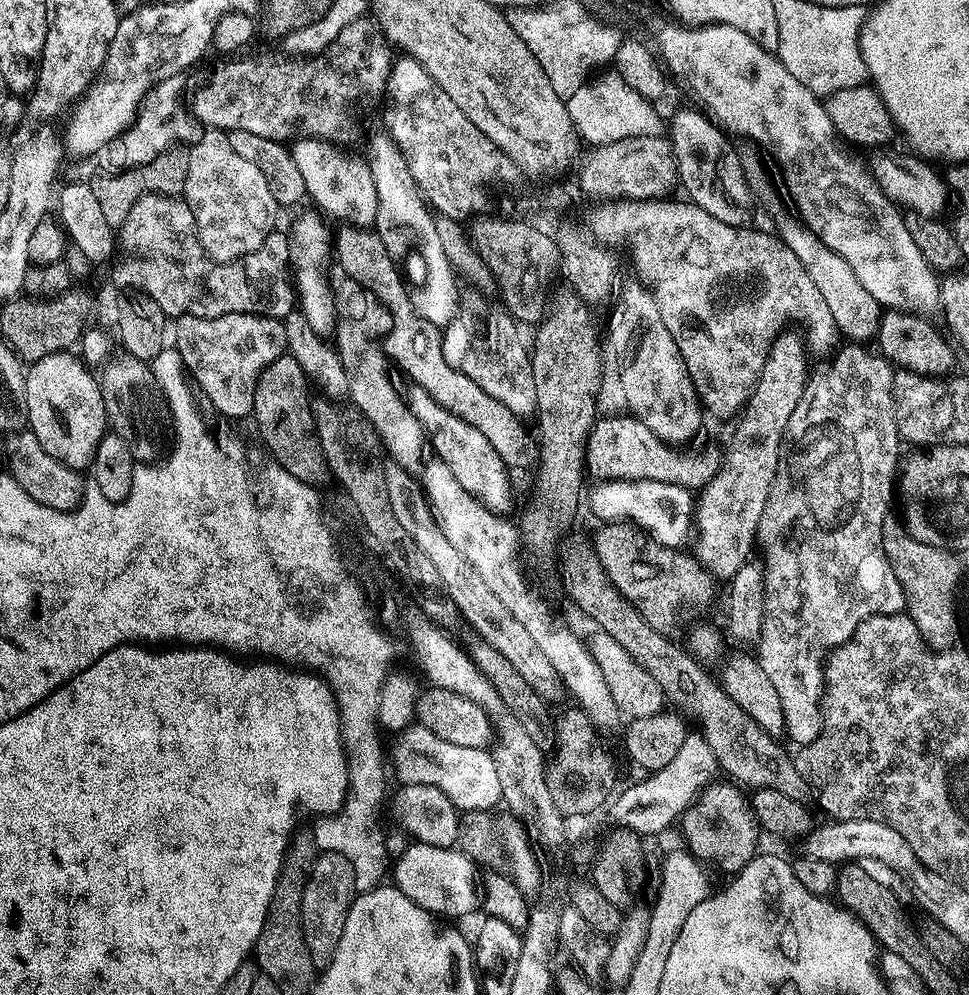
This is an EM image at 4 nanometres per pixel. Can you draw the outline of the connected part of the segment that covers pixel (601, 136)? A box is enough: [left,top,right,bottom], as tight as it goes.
[566,70,654,146]

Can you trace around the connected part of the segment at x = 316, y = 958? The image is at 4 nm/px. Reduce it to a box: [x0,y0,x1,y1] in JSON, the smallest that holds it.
[300,852,357,970]

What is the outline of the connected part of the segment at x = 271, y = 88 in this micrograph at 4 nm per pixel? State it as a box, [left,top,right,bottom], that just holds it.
[190,18,394,146]

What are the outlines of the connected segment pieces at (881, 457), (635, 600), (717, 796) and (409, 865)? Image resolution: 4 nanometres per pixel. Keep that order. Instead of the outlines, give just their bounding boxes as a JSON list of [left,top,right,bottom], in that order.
[[756,346,904,746],[594,520,714,637],[678,783,758,874],[392,842,477,918]]

